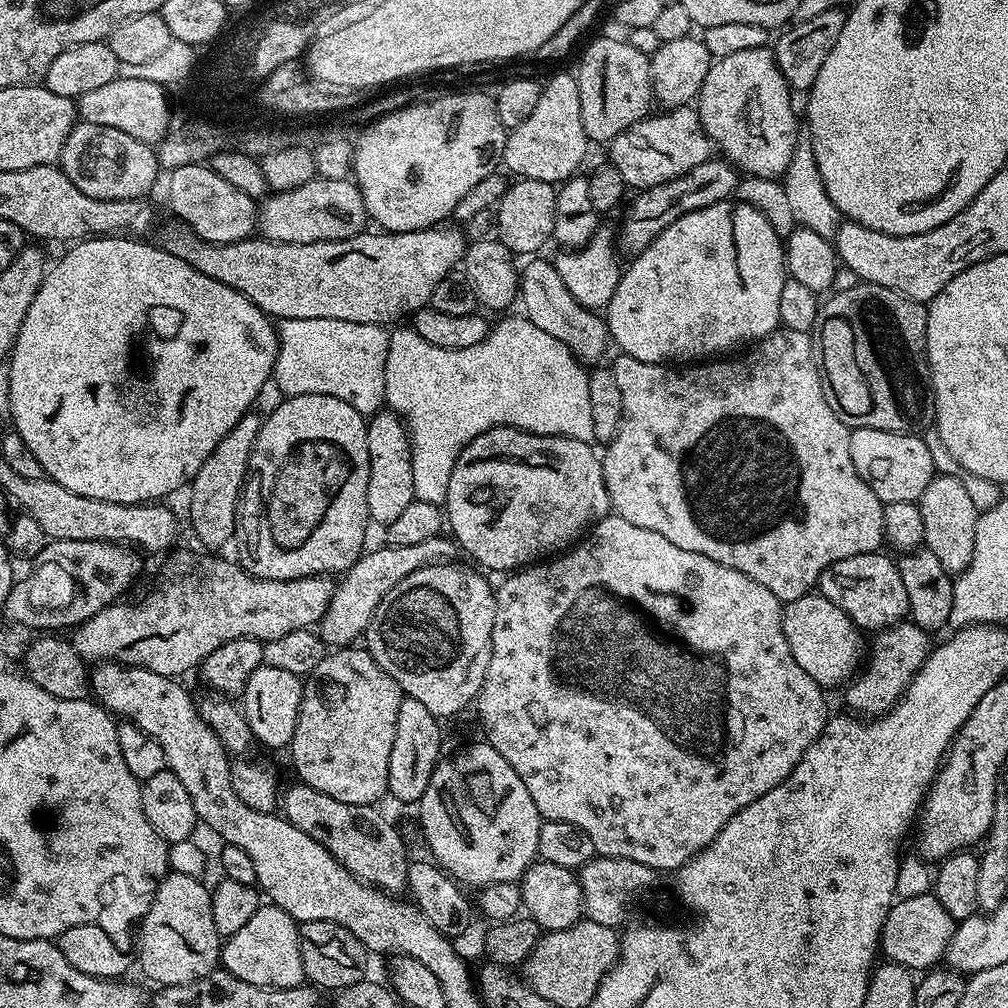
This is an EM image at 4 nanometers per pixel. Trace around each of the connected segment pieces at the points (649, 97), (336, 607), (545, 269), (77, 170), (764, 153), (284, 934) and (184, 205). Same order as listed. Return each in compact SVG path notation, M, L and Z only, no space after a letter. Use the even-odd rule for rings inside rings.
M604 36L601 40L590 40L583 45L580 69L574 72L578 98L582 101L582 126L589 141L610 142L622 134L622 130L634 126L653 111L652 62L642 50L634 50L627 39L611 40Z
M441 534L430 538L427 542L418 542L418 546L394 546L388 544L384 548L365 551L359 560L352 563L351 568L339 577L335 585L332 601L318 625L318 635L325 645L339 650L352 646L356 640L365 635L372 615L376 612L378 602L406 578L406 574L414 574L414 570L424 568L427 564L447 564L457 559L458 548L447 535Z
M536 256L529 259L520 270L520 291L518 304L523 315L528 317L538 330L558 338L576 356L577 360L585 366L596 366L610 349L610 337L608 335L607 319L599 311L582 306L570 294L561 275L558 274L555 263L549 259Z
M83 122L76 123L70 130L58 164L70 182L82 190L82 194L103 200L138 200L147 197L147 192L156 184L156 175L162 172L153 145L130 138L130 134L122 134L122 130L114 126L94 126Z
M771 47L754 50L738 50L726 58L716 60L700 87L698 111L700 121L709 140L718 149L719 155L741 173L771 180L783 177L794 158L794 150L802 128L796 125L796 112L792 109L793 89L788 87L782 70L778 70L775 51Z
M271 902L261 903L258 910L233 936L223 941L220 949L223 971L263 988L293 988L305 983L300 949L300 924L286 910Z
M207 163L178 166L169 171L166 178L168 178L168 204L172 207L173 214L176 215L173 217L179 223L190 226L190 230L194 230L194 234L198 234L198 238L211 244L229 244L247 240L257 231L257 201L251 200L246 193L238 190L238 186L230 186L230 182L218 178L218 174L214 174L214 170Z

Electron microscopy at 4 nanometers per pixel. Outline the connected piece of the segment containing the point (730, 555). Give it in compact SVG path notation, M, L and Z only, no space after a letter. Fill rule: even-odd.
M781 327L765 336L753 348L756 348L753 352L748 352L737 360L716 358L695 366L651 364L638 362L638 358L623 354L617 355L617 360L611 361L610 367L614 378L618 378L618 390L622 390L622 418L614 438L602 452L604 481L606 494L612 503L611 511L615 515L626 518L626 522L634 522L634 526L642 526L642 530L654 530L662 534L662 538L674 542L674 546L682 546L682 550L694 550L694 554L722 562L722 566L730 566L754 578L754 582L762 582L762 586L766 586L770 594L774 594L781 602L787 602L809 595L819 585L823 572L834 562L850 558L854 554L881 551L886 540L886 505L876 497L874 490L870 490L870 486L866 486L858 470L854 470L854 458L850 458L852 433L844 425L842 418L838 418L838 414L830 410L830 402L826 402L813 337L806 332Z

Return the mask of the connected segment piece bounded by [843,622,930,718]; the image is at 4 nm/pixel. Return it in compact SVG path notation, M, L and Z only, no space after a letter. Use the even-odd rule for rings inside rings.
M911 622L893 624L873 636L876 637L872 644L870 640L862 671L843 689L845 702L853 708L849 709L864 718L879 718L892 711L896 701L908 689L908 684L916 677L917 670L926 662L930 651L929 633Z

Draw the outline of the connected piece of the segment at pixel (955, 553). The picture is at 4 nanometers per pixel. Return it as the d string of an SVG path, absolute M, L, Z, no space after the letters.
M933 475L930 486L926 486L919 498L918 507L924 523L923 547L936 555L938 562L942 562L949 574L964 572L974 556L974 538L980 517L970 494L966 494L966 486L962 486L957 477Z

